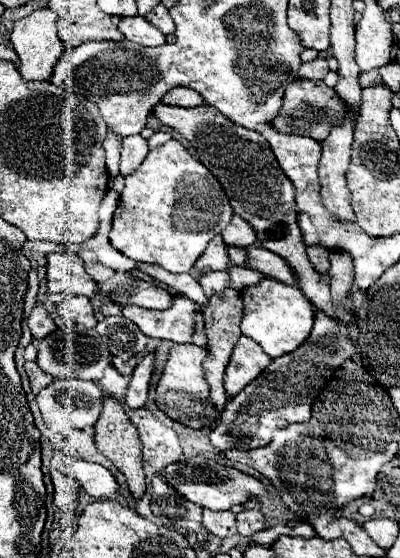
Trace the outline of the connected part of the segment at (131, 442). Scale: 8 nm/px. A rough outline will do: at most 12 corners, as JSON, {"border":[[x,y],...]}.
{"border":[[111,396],[95,424],[97,450],[145,494],[141,440]]}

